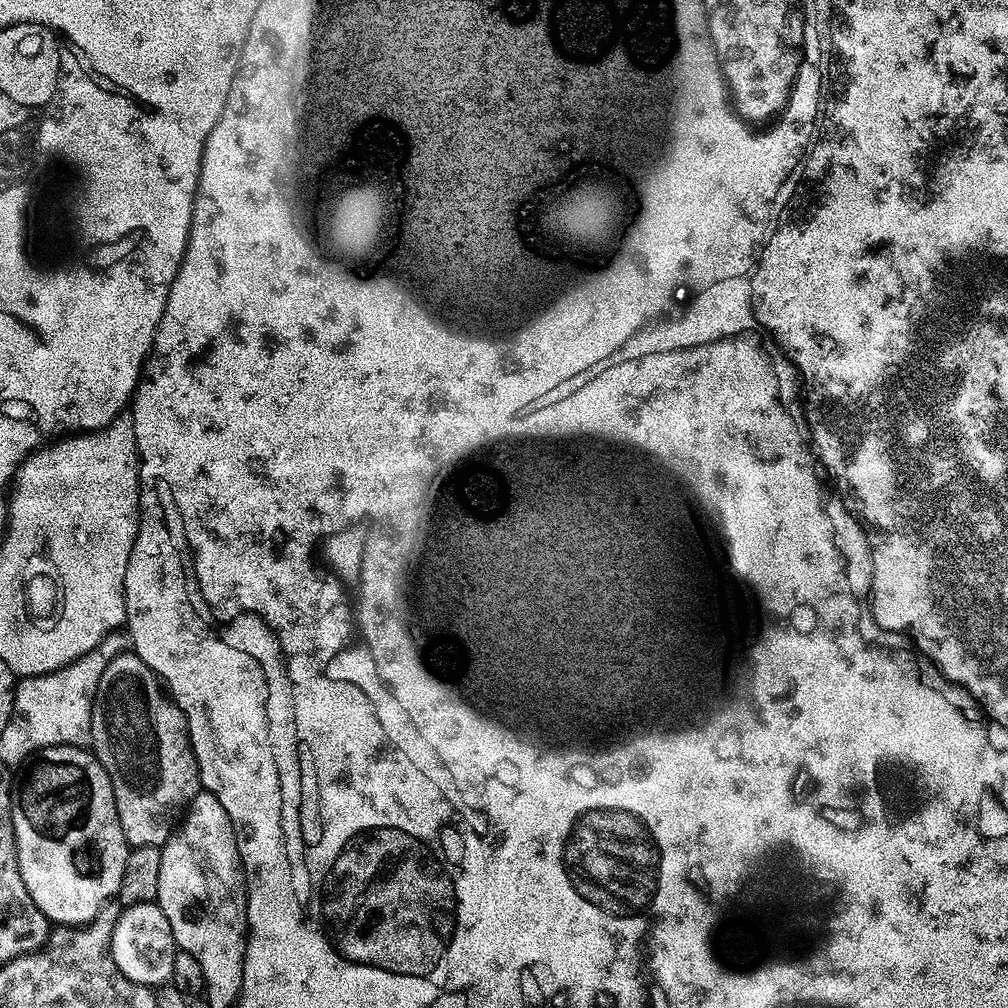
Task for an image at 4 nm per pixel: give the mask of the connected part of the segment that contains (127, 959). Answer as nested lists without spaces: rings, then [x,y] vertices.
[[[129,904],[121,911],[112,935],[112,957],[126,978],[141,986],[169,983],[177,951],[170,922],[166,922],[166,914],[162,914],[159,904]]]

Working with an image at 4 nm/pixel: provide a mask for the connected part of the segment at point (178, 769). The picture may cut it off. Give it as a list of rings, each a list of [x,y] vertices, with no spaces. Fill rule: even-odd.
[[[129,650],[115,656],[102,670],[102,678],[92,699],[91,751],[95,752],[107,770],[114,786],[114,802],[122,834],[132,847],[154,846],[160,848],[171,838],[182,813],[201,791],[200,767],[188,736],[188,717],[178,707],[171,695],[166,694],[156,673]]]

